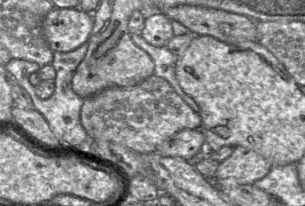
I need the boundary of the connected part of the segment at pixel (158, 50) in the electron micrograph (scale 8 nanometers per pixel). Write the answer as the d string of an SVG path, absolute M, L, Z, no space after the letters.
M131 35L133 42L146 51L155 64L154 75L162 77L169 82L176 93L200 115L200 107L180 86L176 78L176 63L178 56L173 54L167 47L155 47L149 44L141 35Z

